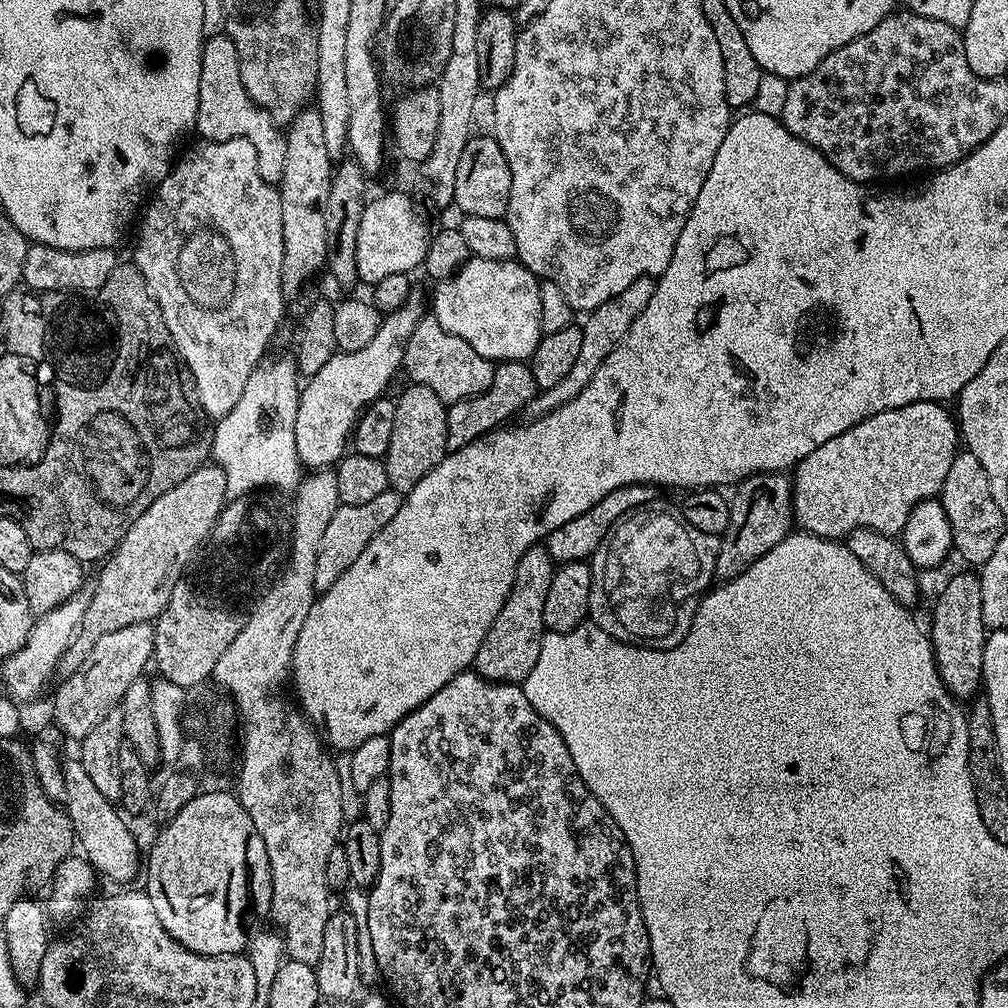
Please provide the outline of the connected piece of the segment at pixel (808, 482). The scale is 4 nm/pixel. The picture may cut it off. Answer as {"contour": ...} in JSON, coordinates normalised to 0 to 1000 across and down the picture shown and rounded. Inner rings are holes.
{"contour":[[[916,397],[887,407],[872,409],[855,419],[851,419],[851,423],[831,431],[831,435],[823,435],[823,438],[815,438],[815,442],[812,442],[804,450],[800,450],[800,454],[794,456],[784,472],[786,477],[786,510],[789,519],[797,527],[803,528],[804,531],[814,532],[820,536],[836,537],[849,524],[862,524],[871,530],[892,533],[896,529],[907,502],[911,502],[917,496],[932,493],[935,478],[938,478],[938,469],[942,466],[942,458],[946,458],[948,453],[950,447],[950,417],[941,406],[940,410],[937,405],[939,404],[936,400],[927,397]]]}

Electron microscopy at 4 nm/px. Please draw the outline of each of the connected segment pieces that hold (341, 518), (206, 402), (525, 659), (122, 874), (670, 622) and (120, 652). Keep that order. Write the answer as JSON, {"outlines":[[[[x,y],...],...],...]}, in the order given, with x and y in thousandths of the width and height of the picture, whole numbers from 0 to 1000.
{"outlines":[[[[386,486],[375,490],[368,498],[359,498],[359,502],[338,500],[335,506],[331,506],[331,514],[327,514],[327,519],[323,521],[319,530],[319,538],[315,542],[315,562],[312,562],[312,577],[314,584],[331,581],[331,577],[335,577],[335,573],[339,573],[343,565],[347,565],[355,550],[363,546],[367,534],[371,534],[371,530],[375,530],[375,526],[379,526],[379,522],[383,522],[383,518],[387,518],[391,510],[395,510],[398,495],[398,489]]],[[[228,137],[227,139],[204,139],[194,141],[194,144],[171,164],[167,176],[154,187],[142,207],[137,218],[139,231],[135,234],[135,255],[133,261],[149,292],[157,300],[161,308],[161,315],[165,319],[165,327],[169,327],[171,341],[175,349],[183,359],[187,370],[194,378],[194,394],[198,396],[198,405],[203,414],[211,418],[219,417],[240,395],[240,387],[244,387],[244,379],[248,379],[248,371],[263,356],[262,348],[282,313],[282,301],[284,295],[280,288],[280,256],[282,245],[280,244],[280,200],[275,184],[266,183],[256,173],[256,153],[252,153],[252,145],[244,141],[244,137]]],[[[529,542],[518,550],[514,565],[510,565],[510,581],[506,581],[506,589],[498,605],[494,605],[490,621],[486,621],[482,633],[478,633],[478,641],[474,641],[470,666],[478,674],[516,679],[524,672],[526,665],[530,665],[530,657],[534,657],[542,630],[538,605],[542,601],[542,588],[546,586],[549,566],[550,557],[544,553],[543,543]]],[[[71,750],[67,754],[63,753],[61,762],[66,790],[63,803],[70,813],[76,838],[78,842],[79,839],[81,841],[80,846],[100,870],[105,869],[107,872],[119,876],[116,877],[119,879],[126,878],[123,876],[131,874],[136,869],[138,861],[140,864],[141,849],[137,847],[137,839],[123,813],[125,812],[112,798],[112,795],[103,792],[98,787],[78,751]]],[[[651,498],[639,500],[636,504],[630,504],[621,510],[617,510],[617,514],[613,514],[613,518],[601,530],[601,534],[597,534],[591,549],[585,553],[587,576],[585,577],[583,609],[586,618],[592,619],[597,625],[601,625],[601,629],[605,629],[611,635],[616,635],[622,639],[633,639],[636,643],[668,643],[673,641],[673,637],[677,637],[677,633],[681,633],[690,608],[692,592],[707,578],[710,569],[710,555],[714,545],[714,533],[696,530],[696,526],[688,526],[688,522],[685,522],[685,518],[681,518],[678,507],[666,508],[665,505],[654,504],[653,501],[654,499]]],[[[147,617],[123,621],[108,629],[103,629],[96,640],[89,645],[85,657],[73,669],[64,672],[54,690],[54,718],[67,733],[78,736],[83,733],[119,697],[121,688],[129,678],[140,674],[142,665],[153,651],[152,633],[154,622]]]]}

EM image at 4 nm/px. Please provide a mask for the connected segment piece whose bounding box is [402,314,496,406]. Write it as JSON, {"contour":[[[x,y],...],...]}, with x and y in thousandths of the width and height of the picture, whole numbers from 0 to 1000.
{"contour":[[[423,312],[415,319],[415,323],[411,323],[407,339],[403,339],[399,365],[404,369],[408,380],[418,381],[431,387],[431,391],[435,391],[435,395],[443,403],[478,391],[478,387],[482,387],[482,383],[490,379],[492,361],[483,357],[478,351],[474,351],[474,347],[470,347],[466,339],[438,327],[433,314]]]}

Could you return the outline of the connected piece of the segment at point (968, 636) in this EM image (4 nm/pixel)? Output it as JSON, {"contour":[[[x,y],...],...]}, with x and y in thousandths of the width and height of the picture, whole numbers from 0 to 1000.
{"contour":[[[964,565],[956,566],[960,567],[952,567],[949,571],[942,572],[938,577],[937,584],[930,589],[929,600],[925,603],[925,623],[923,622],[929,664],[940,689],[952,696],[963,695],[973,686],[976,673],[974,645],[978,630],[971,570]]]}

